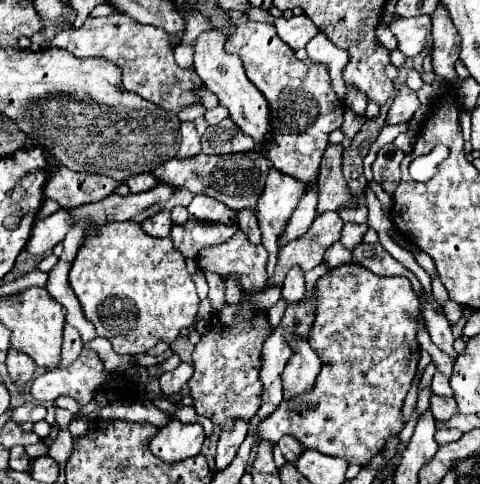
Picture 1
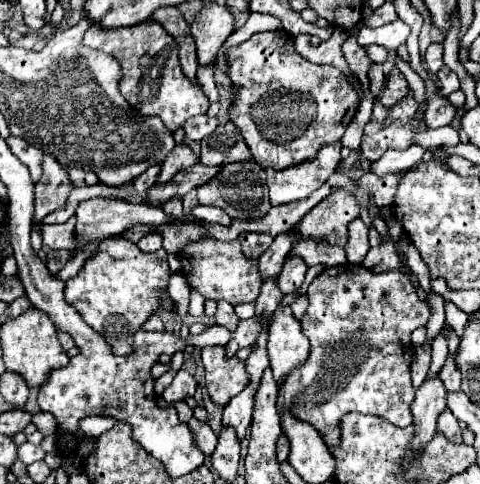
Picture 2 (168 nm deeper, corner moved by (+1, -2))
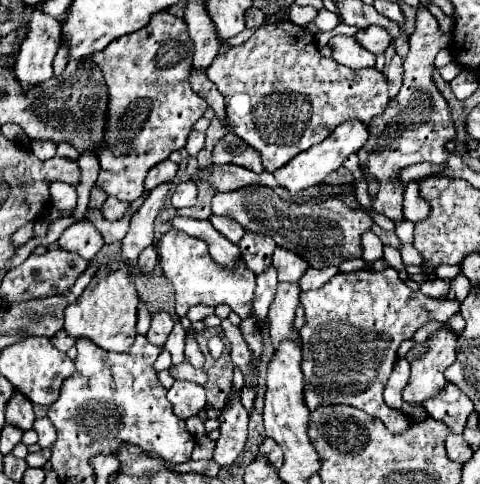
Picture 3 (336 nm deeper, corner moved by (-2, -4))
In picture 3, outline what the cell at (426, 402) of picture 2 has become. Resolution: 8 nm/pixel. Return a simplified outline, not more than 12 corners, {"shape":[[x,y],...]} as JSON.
{"shape":[[447,324],[427,338],[427,352],[411,362],[403,390],[421,404],[445,388],[457,334]]}

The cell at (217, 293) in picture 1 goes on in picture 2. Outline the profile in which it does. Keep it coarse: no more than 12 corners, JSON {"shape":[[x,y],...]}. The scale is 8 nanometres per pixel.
{"shape":[[228,302],[218,304],[214,314],[216,324],[230,332],[238,326],[234,306]]}

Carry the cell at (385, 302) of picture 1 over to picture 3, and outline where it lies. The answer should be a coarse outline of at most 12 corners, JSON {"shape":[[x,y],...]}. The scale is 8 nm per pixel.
{"shape":[[393,268],[301,292],[305,404],[349,404],[393,434],[397,348],[459,301]]}

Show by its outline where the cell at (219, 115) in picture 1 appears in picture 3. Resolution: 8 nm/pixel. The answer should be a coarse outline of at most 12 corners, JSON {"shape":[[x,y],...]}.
{"shape":[[191,132],[185,144],[189,156],[197,156],[205,144],[203,132]]}

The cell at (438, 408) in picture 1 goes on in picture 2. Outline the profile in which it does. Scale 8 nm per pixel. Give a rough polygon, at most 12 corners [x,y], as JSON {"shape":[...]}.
{"shape":[[446,408],[438,418],[438,432],[450,442],[462,442],[456,416]]}

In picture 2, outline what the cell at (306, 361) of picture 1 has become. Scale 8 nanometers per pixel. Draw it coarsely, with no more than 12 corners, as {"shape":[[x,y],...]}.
{"shape":[[288,306],[268,330],[274,380],[308,360],[310,342]]}

